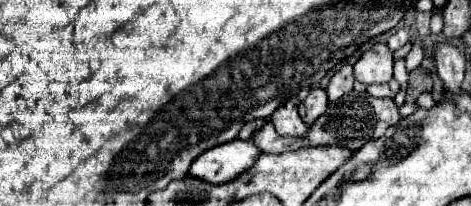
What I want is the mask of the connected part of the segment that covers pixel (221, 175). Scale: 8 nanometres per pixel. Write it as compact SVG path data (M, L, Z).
M233 139L225 145L215 145L203 151L191 163L189 173L209 183L225 183L237 177L237 173L243 173L243 169L249 169L259 153L261 151L251 141Z

